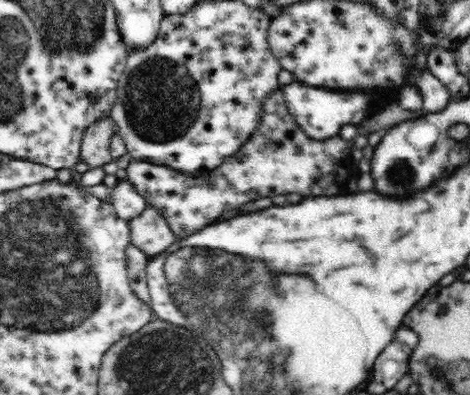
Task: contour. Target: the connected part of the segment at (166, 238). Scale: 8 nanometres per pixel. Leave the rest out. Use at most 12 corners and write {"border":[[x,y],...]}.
{"border":[[147,205],[131,218],[130,244],[148,259],[177,239],[165,218]]}

